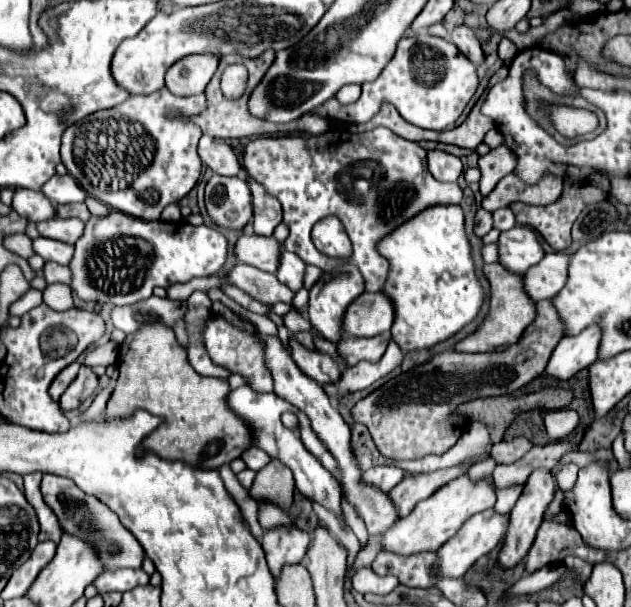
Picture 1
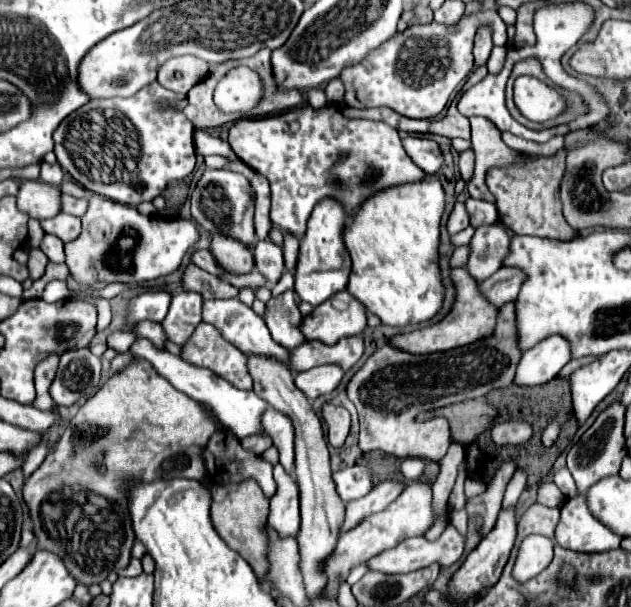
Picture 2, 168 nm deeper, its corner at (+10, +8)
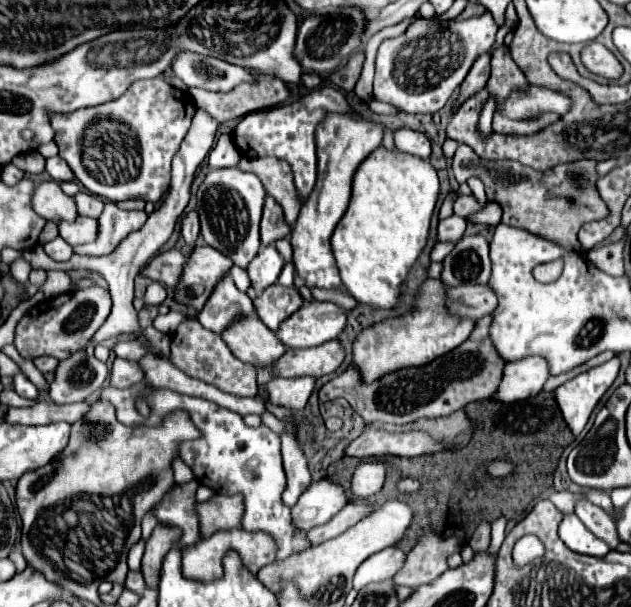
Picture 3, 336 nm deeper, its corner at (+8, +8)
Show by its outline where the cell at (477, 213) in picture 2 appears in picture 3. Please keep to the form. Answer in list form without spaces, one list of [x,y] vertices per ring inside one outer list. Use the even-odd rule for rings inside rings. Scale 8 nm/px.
[[[458,195],[454,199],[454,205],[452,207],[454,207],[454,213],[460,215],[460,217],[466,217],[468,213],[474,213],[474,211],[480,209],[480,205],[474,199],[474,195]]]

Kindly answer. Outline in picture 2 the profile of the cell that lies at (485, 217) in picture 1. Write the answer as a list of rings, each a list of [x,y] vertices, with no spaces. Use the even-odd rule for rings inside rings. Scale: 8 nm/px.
[[[458,201],[448,217],[448,231],[450,231],[450,235],[454,235],[454,233],[466,229],[468,225],[470,225],[470,217],[468,217],[468,211],[464,207],[464,201]]]

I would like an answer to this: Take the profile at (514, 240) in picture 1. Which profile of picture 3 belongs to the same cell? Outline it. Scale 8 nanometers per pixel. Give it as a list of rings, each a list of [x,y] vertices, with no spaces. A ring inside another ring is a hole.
[[[482,235],[458,239],[454,249],[442,261],[442,283],[448,287],[458,285],[486,285],[490,279],[488,241]]]

